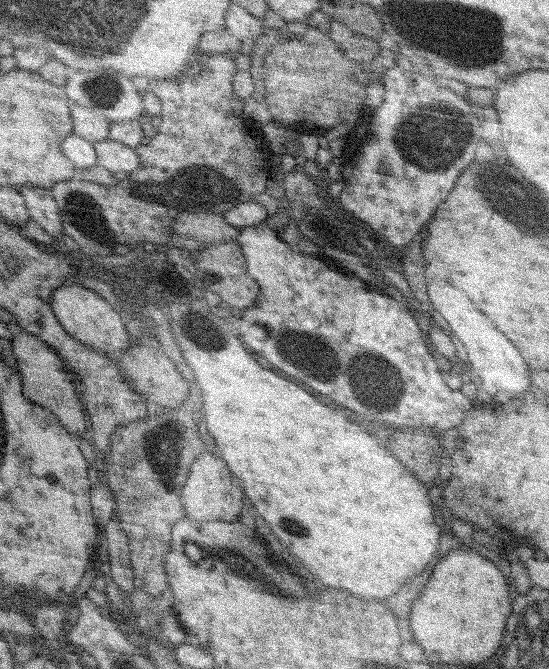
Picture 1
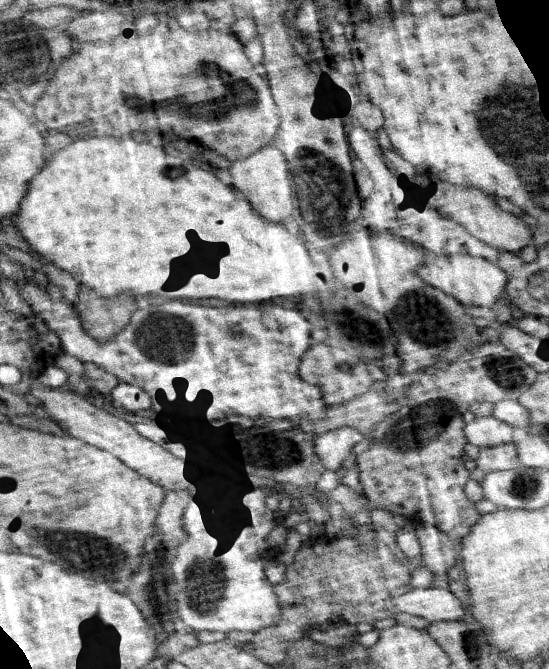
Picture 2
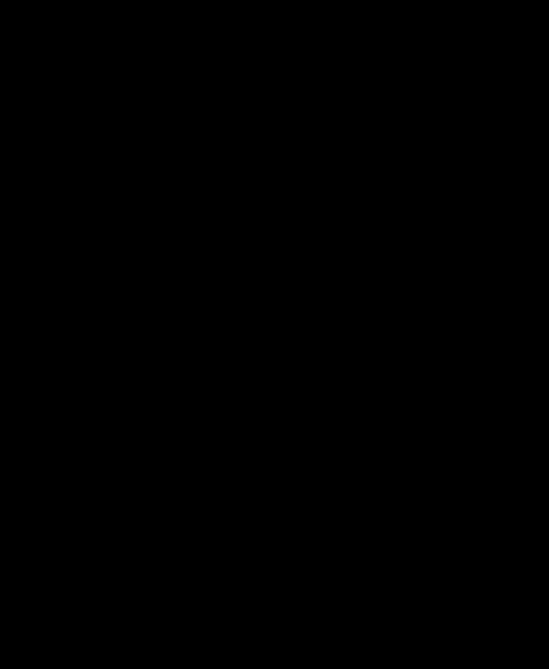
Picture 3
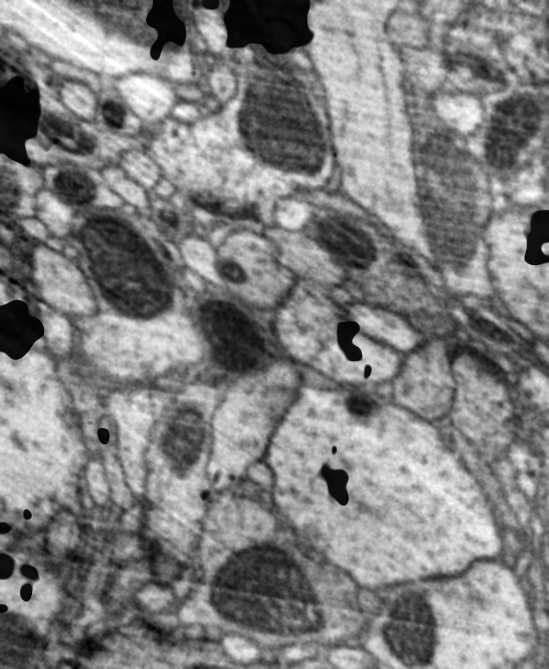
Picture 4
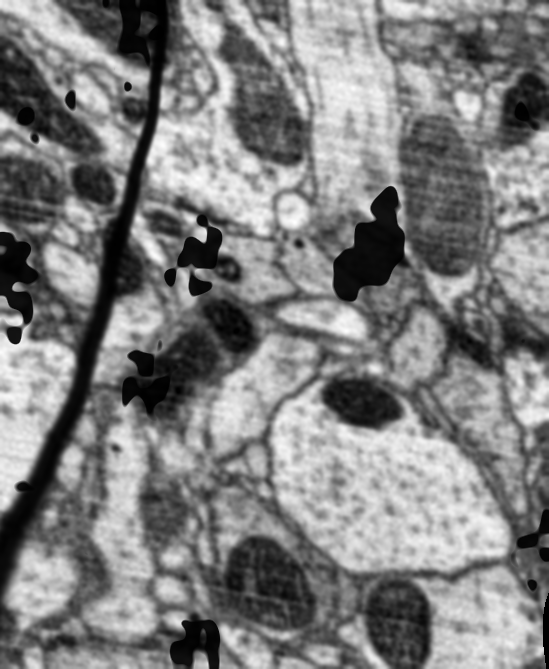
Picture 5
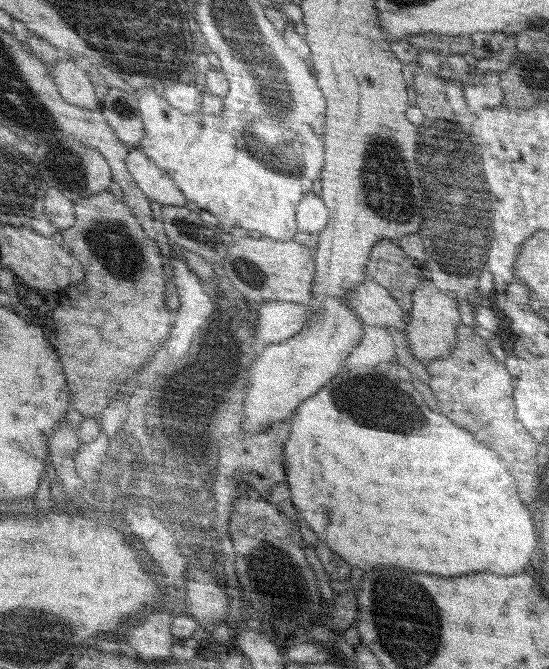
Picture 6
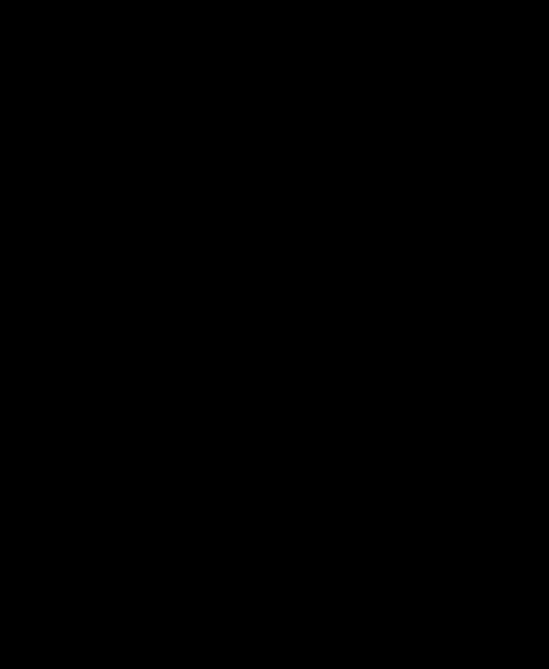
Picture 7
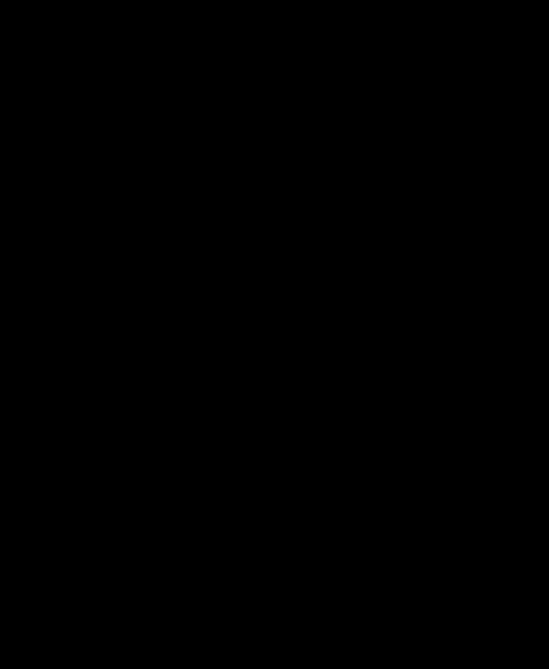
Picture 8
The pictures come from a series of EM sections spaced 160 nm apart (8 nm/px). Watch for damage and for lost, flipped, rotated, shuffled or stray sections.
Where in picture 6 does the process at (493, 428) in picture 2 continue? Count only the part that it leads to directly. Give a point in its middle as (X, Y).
(151, 180)

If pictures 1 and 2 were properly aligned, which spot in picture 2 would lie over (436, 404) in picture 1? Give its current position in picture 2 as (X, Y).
(99, 340)

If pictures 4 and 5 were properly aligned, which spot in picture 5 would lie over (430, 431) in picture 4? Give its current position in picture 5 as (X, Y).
(421, 429)

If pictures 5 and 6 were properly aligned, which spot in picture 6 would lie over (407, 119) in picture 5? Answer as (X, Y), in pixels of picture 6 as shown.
(417, 121)

